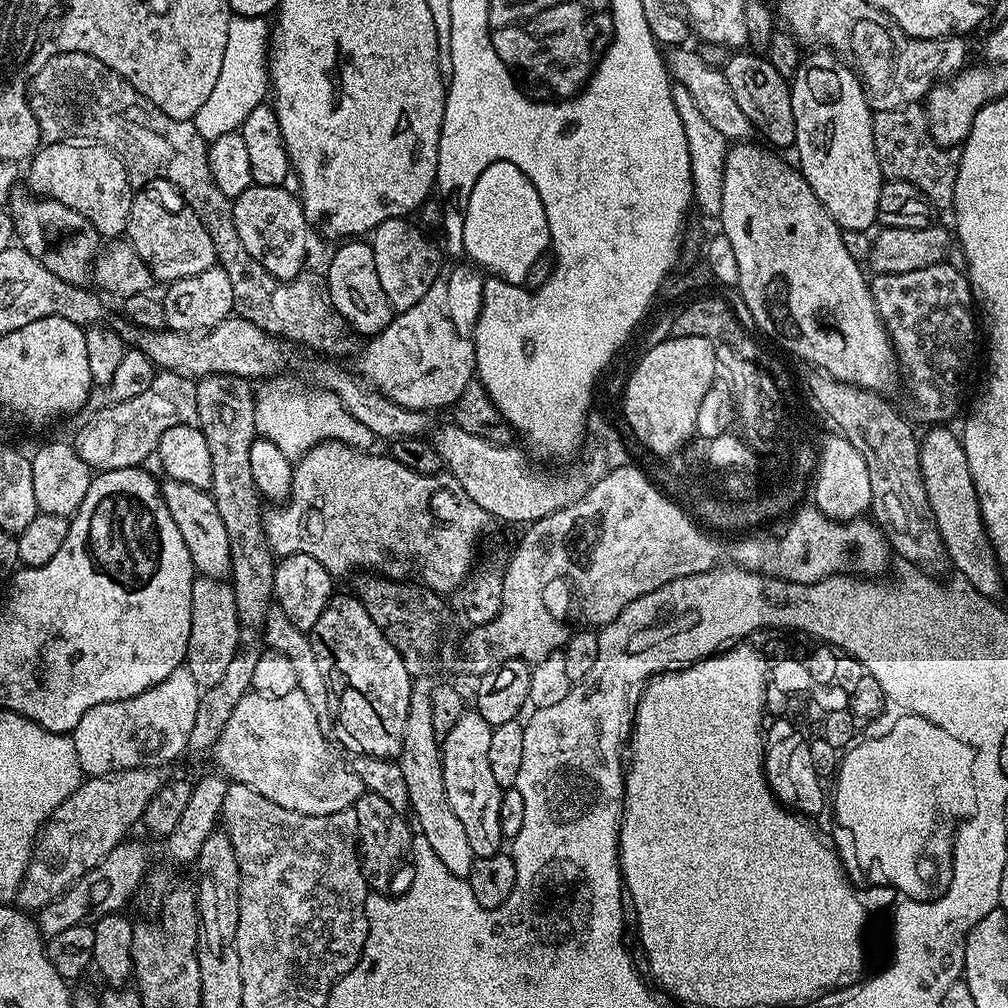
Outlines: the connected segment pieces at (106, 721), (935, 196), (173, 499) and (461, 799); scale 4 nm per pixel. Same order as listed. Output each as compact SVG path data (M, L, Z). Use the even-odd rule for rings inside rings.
M186 666L178 667L170 678L158 682L158 686L150 686L142 694L134 698L126 698L118 702L102 702L102 706L94 706L94 710L86 710L78 726L70 733L74 742L74 750L78 750L78 762L81 773L85 777L105 776L111 772L125 772L128 768L159 769L160 764L168 764L175 756L185 754L188 739L194 727L194 714L198 714L198 702L202 689L194 682L194 674Z
M919 103L875 113L872 118L872 133L874 150L878 154L878 166L885 180L910 182L910 186L914 186L932 202L933 209L951 209L957 161L949 149L942 148L938 142L934 142L928 129L925 109Z
M165 479L160 484L160 493L164 496L166 510L170 510L170 518L174 518L178 526L178 534L182 534L182 542L186 542L186 550L190 550L193 569L201 576L227 577L230 572L230 538L226 526L222 526L222 514L218 514L211 491L190 482Z
M468 710L458 720L454 730L450 730L450 734L442 738L442 778L446 782L446 798L450 801L450 810L454 810L458 822L462 822L462 827L466 830L466 838L470 841L473 857L490 858L495 852L501 851L506 840L499 821L503 791L490 770L490 734L492 730L493 727L486 722L486 718L482 718L475 710Z

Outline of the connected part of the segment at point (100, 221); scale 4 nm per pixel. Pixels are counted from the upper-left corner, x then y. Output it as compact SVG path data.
M91 142L44 144L37 148L36 155L31 157L28 166L29 185L27 184L27 187L35 195L45 200L57 200L65 204L67 208L78 210L78 214L85 216L101 237L120 238L127 233L128 215L134 199L134 189L132 183L128 181L128 172L124 168L123 162L109 148Z

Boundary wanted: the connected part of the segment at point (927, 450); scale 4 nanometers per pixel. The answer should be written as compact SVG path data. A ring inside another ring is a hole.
M932 426L925 436L919 437L920 469L922 482L926 486L926 498L930 498L930 510L938 526L938 534L944 543L944 555L949 565L957 568L959 575L978 594L999 597L1006 584L1006 577L1000 573L1000 563L988 541L988 532L982 522L982 510L978 506L978 494L974 490L974 478L970 478L970 466L966 462L966 450L961 437L956 436L948 426Z

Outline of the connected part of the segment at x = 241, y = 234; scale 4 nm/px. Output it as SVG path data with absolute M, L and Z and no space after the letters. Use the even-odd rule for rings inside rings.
M253 184L241 196L233 199L232 209L234 210L234 226L238 226L238 238L242 238L242 246L246 246L246 254L250 254L250 258L254 258L254 262L262 265L274 278L291 282L305 271L304 259L308 256L310 225L299 195L295 191L287 192L286 189L287 187L284 186Z

